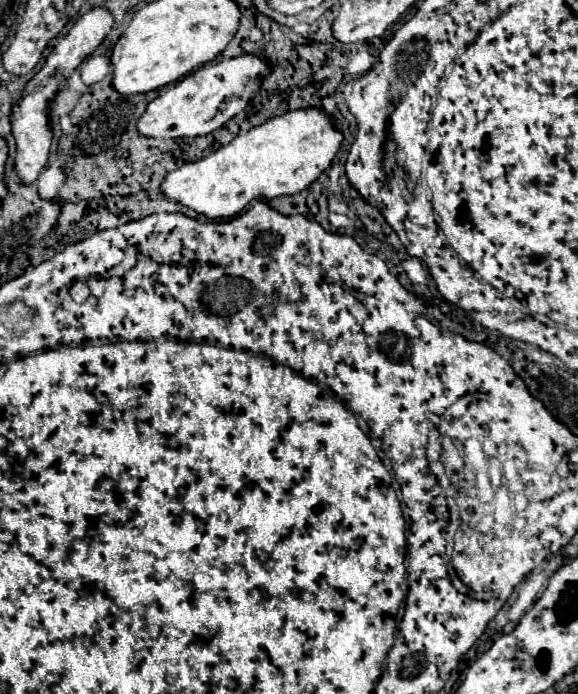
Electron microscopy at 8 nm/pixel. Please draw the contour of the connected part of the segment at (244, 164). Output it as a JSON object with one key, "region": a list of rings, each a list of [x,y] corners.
{"region":[[[324,109],[288,111],[242,131],[228,145],[198,161],[182,163],[182,167],[166,175],[160,191],[210,219],[234,217],[252,199],[276,199],[310,187],[340,151],[342,141],[342,133],[330,123]]]}

